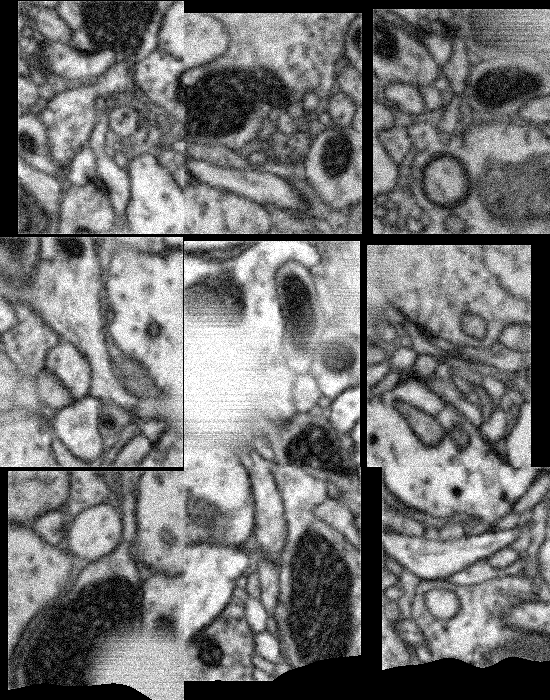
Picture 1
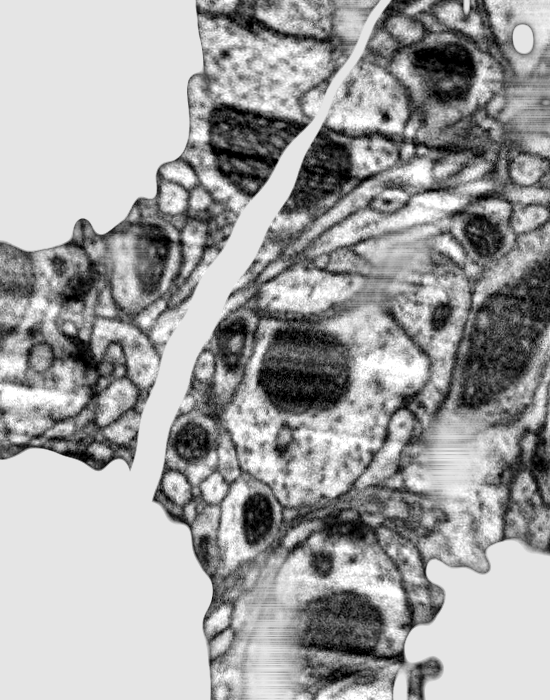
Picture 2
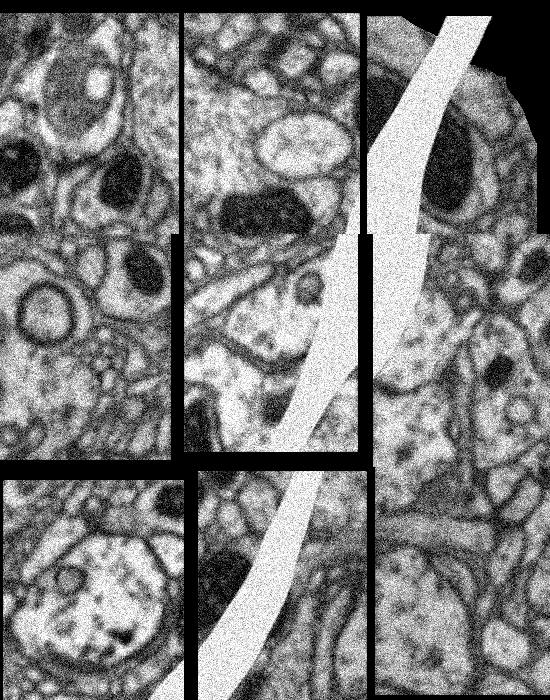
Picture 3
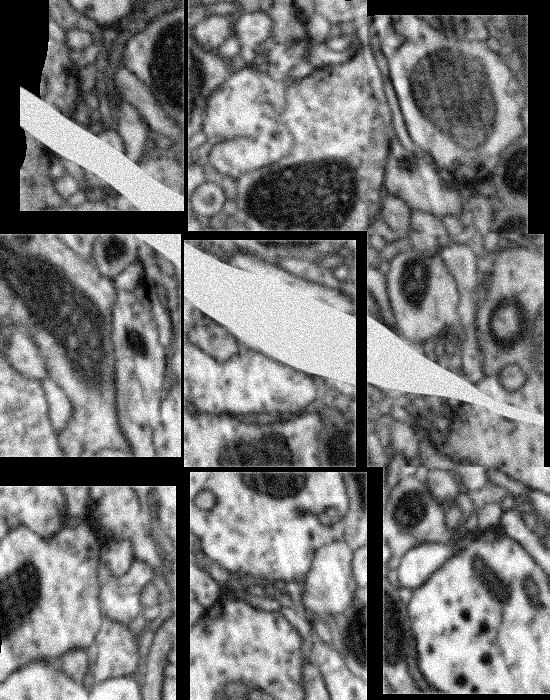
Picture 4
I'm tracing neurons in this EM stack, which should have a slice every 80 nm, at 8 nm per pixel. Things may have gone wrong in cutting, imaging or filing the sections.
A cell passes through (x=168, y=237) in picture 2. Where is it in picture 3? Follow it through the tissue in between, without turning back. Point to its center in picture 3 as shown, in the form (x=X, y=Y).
(x=140, y=287)

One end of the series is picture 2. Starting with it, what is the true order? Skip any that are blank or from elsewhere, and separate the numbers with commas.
2, 4, 1, 3

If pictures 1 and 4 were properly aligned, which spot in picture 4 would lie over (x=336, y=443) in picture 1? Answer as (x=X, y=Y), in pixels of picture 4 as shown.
(x=397, y=608)

